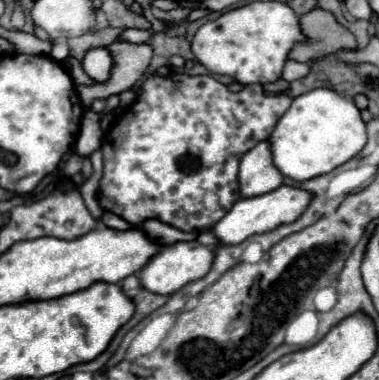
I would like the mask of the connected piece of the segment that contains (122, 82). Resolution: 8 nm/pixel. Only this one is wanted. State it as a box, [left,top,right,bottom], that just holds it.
[76,43,152,107]

